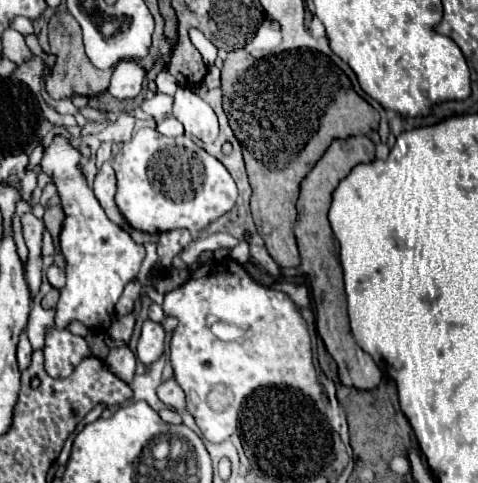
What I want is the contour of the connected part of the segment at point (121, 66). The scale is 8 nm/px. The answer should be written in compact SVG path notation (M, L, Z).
M121 60L113 68L109 92L115 98L119 98L119 100L135 98L141 92L141 84L143 84L145 74L147 74L147 70L139 62L135 62L135 60Z

